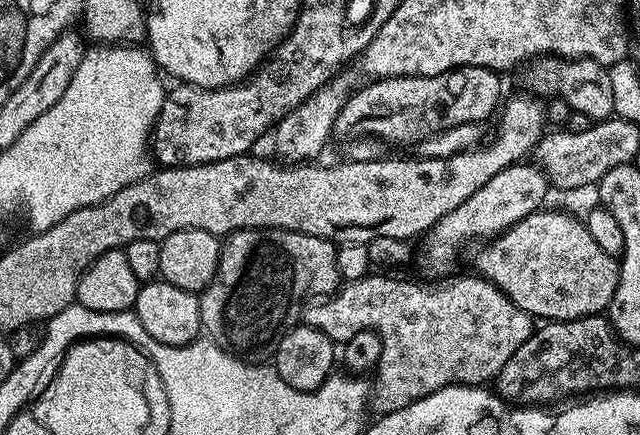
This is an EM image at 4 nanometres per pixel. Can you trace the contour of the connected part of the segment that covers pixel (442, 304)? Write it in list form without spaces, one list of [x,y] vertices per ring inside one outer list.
[[[390,273],[374,274],[343,282],[333,295],[311,302],[303,310],[301,322],[324,333],[336,345],[348,342],[361,331],[375,331],[382,342],[382,356],[372,375],[372,403],[375,408],[379,407],[379,412],[395,411],[456,383],[482,385],[493,380],[500,369],[504,369],[508,357],[512,357],[536,329],[535,320],[529,313],[521,311],[503,291],[496,289],[496,285],[477,274],[469,273],[463,279],[434,281],[438,283],[431,287],[409,283],[406,279],[393,279]]]

